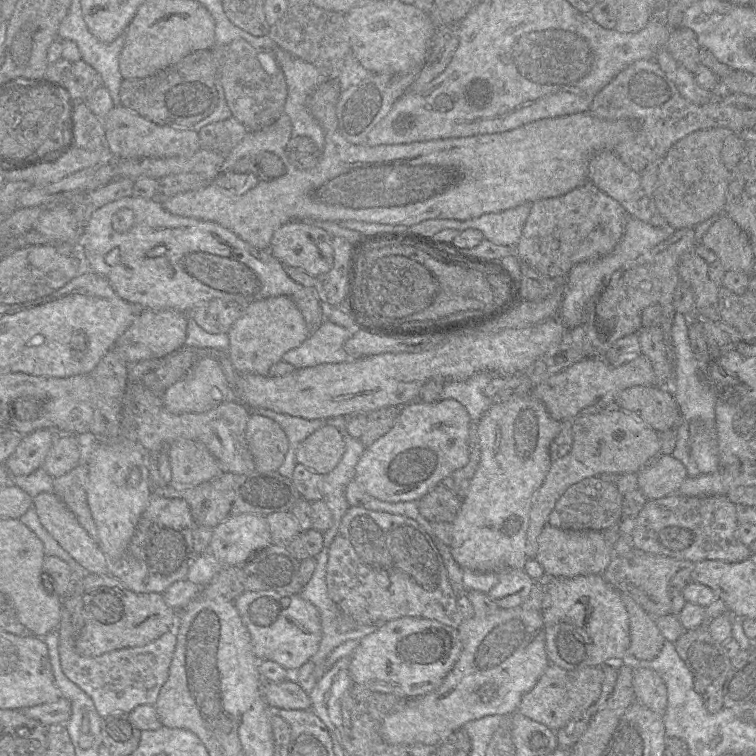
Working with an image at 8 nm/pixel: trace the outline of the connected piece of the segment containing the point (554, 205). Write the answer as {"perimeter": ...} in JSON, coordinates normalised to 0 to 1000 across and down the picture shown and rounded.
{"perimeter":[[[775,241],[746,258],[704,269],[681,335],[713,361],[747,368],[763,349],[806,336],[820,320],[831,288],[817,266]]]}

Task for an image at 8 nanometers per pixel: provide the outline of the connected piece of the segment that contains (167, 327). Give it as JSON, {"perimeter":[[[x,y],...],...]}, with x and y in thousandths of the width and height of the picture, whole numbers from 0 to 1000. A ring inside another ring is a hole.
{"perimeter":[[[188,409],[176,429],[156,447],[149,460],[169,483],[216,474],[245,458],[250,417],[228,409]]]}

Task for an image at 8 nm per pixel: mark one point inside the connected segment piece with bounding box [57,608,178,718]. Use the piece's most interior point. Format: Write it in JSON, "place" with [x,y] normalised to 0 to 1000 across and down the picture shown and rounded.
{"place":[159,899]}

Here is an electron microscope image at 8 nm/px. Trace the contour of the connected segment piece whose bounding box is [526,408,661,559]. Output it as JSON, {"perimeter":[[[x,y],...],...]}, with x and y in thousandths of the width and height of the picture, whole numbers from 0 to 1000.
{"perimeter":[[[817,540],[766,549],[757,556],[757,570],[755,595],[743,606],[730,610],[720,638],[706,656],[696,713],[696,734],[700,739],[709,739],[712,710],[725,693],[737,663],[754,643],[796,626],[843,627],[858,608],[872,602],[874,593],[872,573],[845,553]]]}

